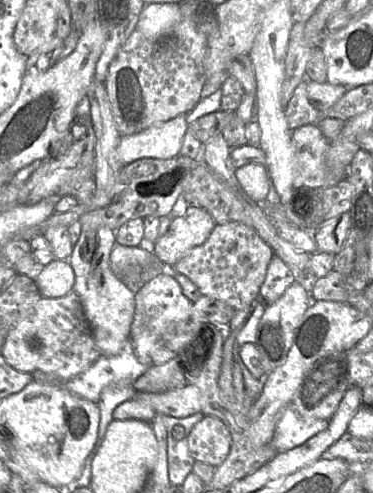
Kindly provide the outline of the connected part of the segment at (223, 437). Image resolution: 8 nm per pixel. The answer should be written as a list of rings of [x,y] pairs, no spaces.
[[[205,415],[188,435],[188,450],[195,461],[217,467],[227,457],[231,446],[228,428],[218,418]]]

